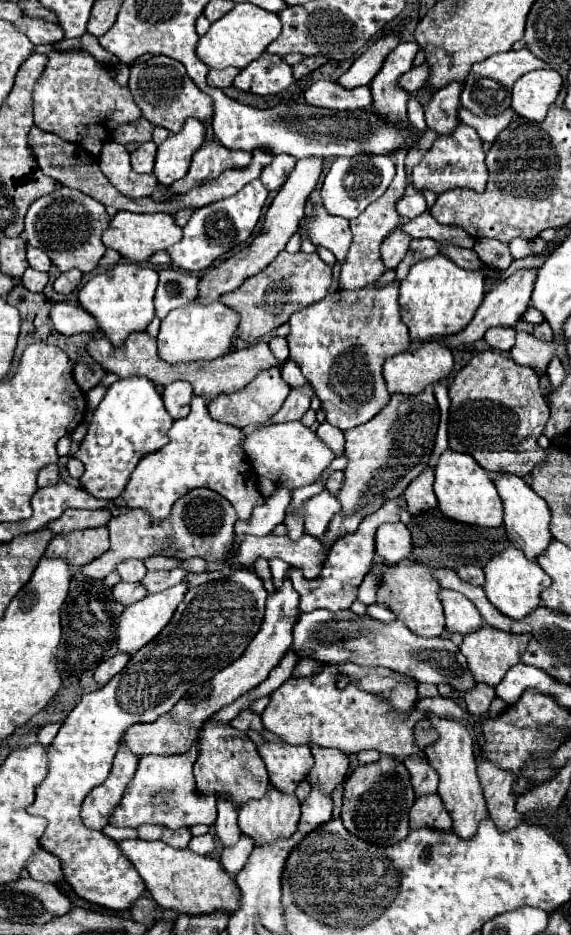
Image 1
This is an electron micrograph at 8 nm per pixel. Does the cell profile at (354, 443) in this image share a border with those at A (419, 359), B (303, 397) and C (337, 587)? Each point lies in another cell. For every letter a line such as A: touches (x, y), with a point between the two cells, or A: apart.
A: touches (412, 394)
B: apart
C: touches (361, 521)

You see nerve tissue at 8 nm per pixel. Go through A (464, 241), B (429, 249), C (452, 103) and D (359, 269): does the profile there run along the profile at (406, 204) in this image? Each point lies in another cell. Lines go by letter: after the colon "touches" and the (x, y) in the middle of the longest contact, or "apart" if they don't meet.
A: touches (415, 217)
B: apart
C: apart
D: touches (396, 209)

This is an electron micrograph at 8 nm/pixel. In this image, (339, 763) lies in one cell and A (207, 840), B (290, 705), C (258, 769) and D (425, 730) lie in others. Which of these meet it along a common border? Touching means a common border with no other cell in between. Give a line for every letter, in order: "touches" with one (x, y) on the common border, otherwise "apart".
A: apart
B: touches (331, 747)
C: apart
D: apart

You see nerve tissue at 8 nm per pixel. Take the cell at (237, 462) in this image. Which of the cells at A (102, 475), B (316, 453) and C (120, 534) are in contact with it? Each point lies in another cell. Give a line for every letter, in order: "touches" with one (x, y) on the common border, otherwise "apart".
A: touches (144, 456)
B: touches (247, 456)
C: touches (183, 495)

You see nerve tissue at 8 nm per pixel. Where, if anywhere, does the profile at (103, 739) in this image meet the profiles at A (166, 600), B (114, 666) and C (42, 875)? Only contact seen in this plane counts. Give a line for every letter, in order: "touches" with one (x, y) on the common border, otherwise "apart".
A: touches (165, 625)
B: touches (116, 674)
C: touches (57, 858)

